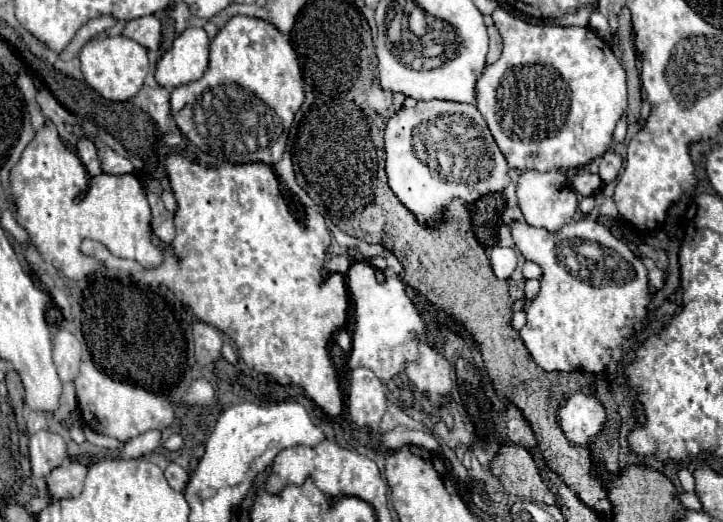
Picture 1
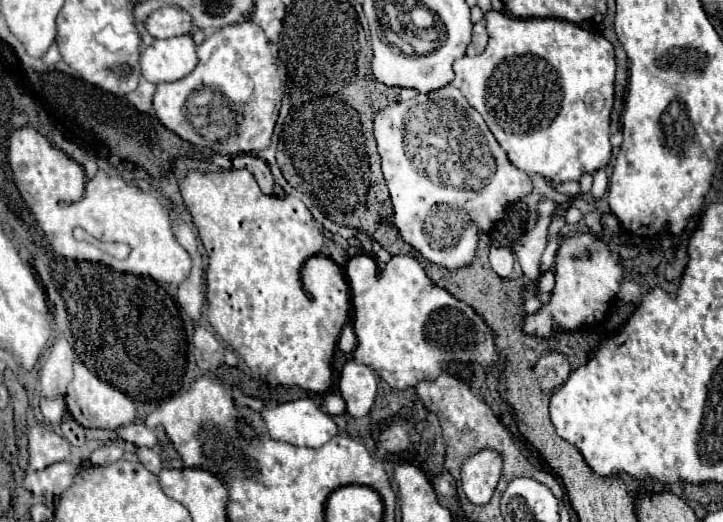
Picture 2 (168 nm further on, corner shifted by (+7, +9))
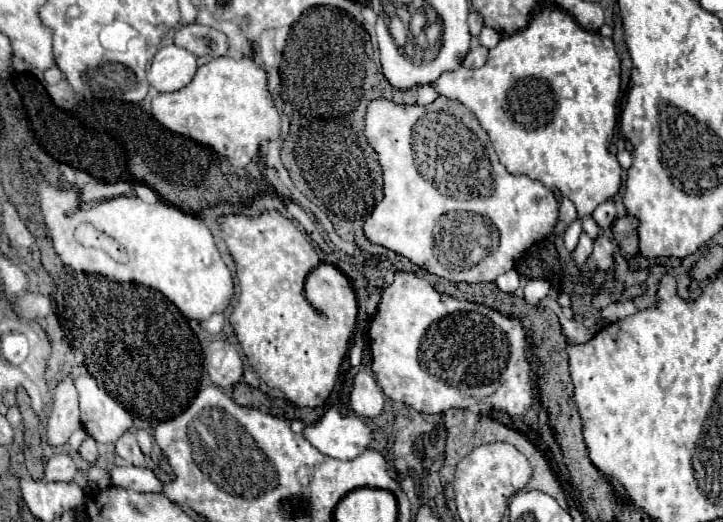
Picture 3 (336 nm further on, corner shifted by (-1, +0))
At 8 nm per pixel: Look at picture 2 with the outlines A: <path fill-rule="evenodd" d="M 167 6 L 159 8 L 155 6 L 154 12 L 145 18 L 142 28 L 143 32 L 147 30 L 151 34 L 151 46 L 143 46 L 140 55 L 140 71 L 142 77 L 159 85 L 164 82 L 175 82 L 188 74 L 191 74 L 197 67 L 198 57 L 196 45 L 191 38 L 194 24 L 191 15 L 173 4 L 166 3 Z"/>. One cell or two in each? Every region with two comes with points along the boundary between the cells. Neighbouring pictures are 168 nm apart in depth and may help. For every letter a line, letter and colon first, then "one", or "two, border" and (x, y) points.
A: two, border (190, 35), (182, 33), (180, 35), (151, 40)

